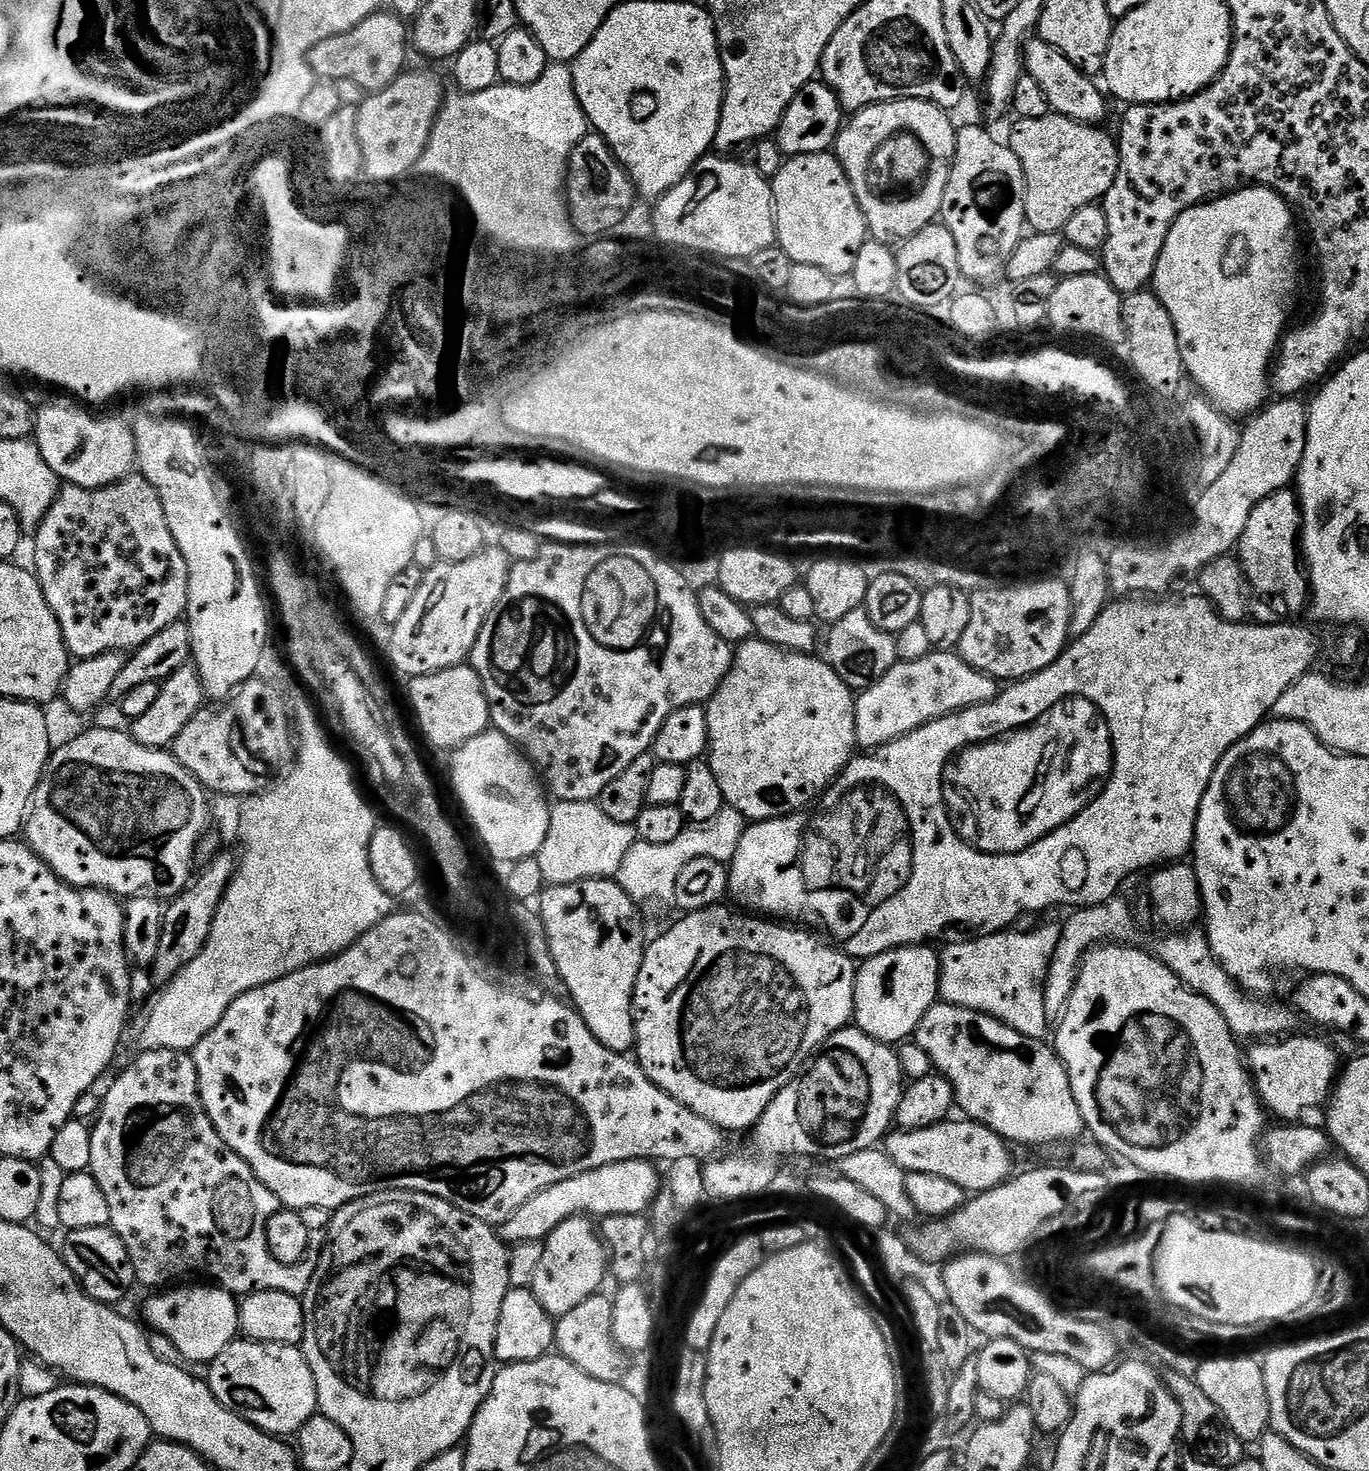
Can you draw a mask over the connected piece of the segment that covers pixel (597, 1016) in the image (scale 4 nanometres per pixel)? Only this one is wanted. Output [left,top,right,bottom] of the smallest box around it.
[538,879,646,1054]

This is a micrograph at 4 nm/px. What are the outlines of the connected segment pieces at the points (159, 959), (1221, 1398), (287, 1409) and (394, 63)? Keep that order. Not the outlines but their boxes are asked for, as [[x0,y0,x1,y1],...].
[[150,850,237,986],[1194,1356,1272,1442],[207,1338,317,1437],[307,13,408,93]]

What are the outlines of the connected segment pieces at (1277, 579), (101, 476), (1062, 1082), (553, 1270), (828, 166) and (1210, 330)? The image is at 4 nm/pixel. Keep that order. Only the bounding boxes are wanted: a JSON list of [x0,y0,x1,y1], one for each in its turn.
[[1238,490,1310,618],[34,404,136,488],[914,1002,1085,1144],[531,1216,610,1318],[771,151,870,278],[1151,186,1300,417]]

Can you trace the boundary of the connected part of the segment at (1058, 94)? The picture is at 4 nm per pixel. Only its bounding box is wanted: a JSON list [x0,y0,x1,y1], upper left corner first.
[1024,38,1108,125]

